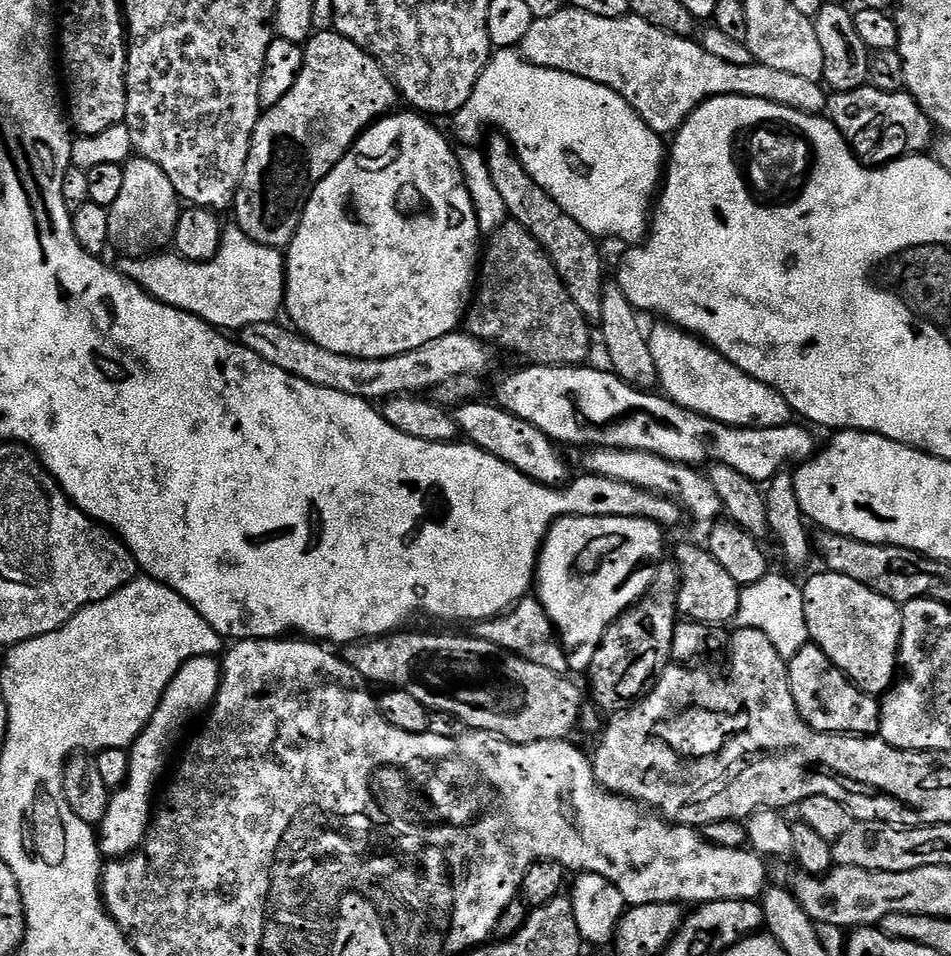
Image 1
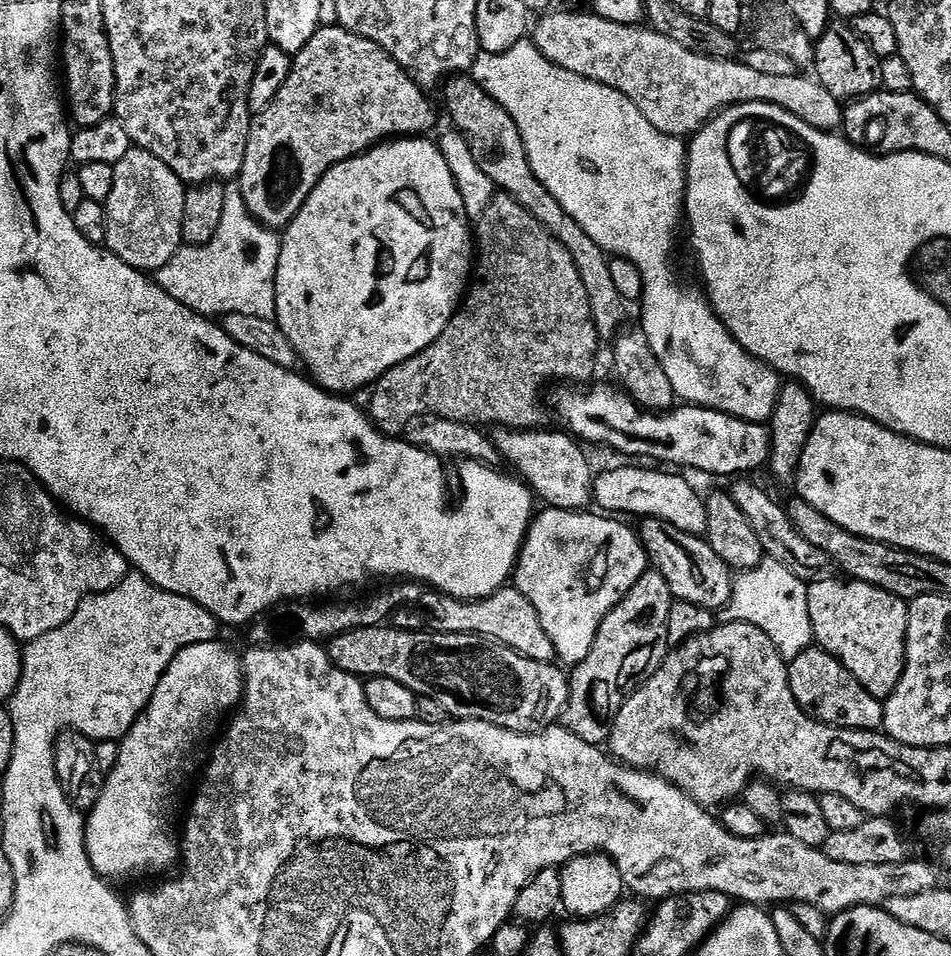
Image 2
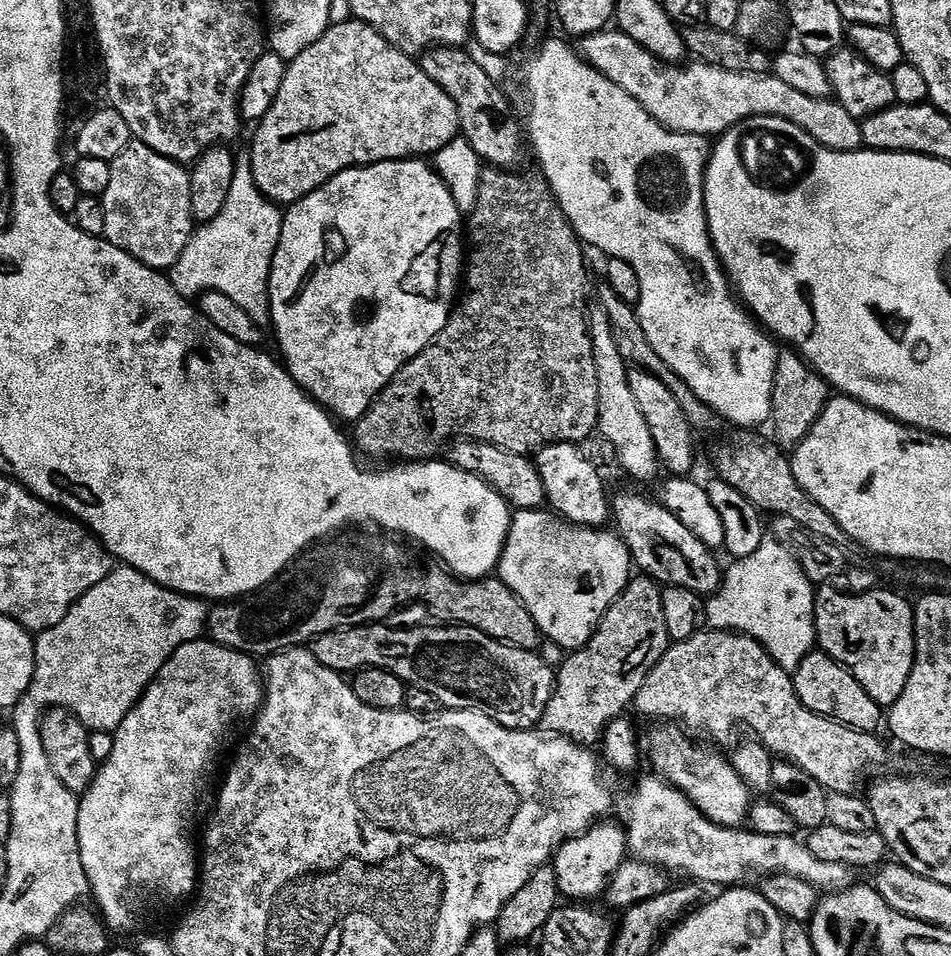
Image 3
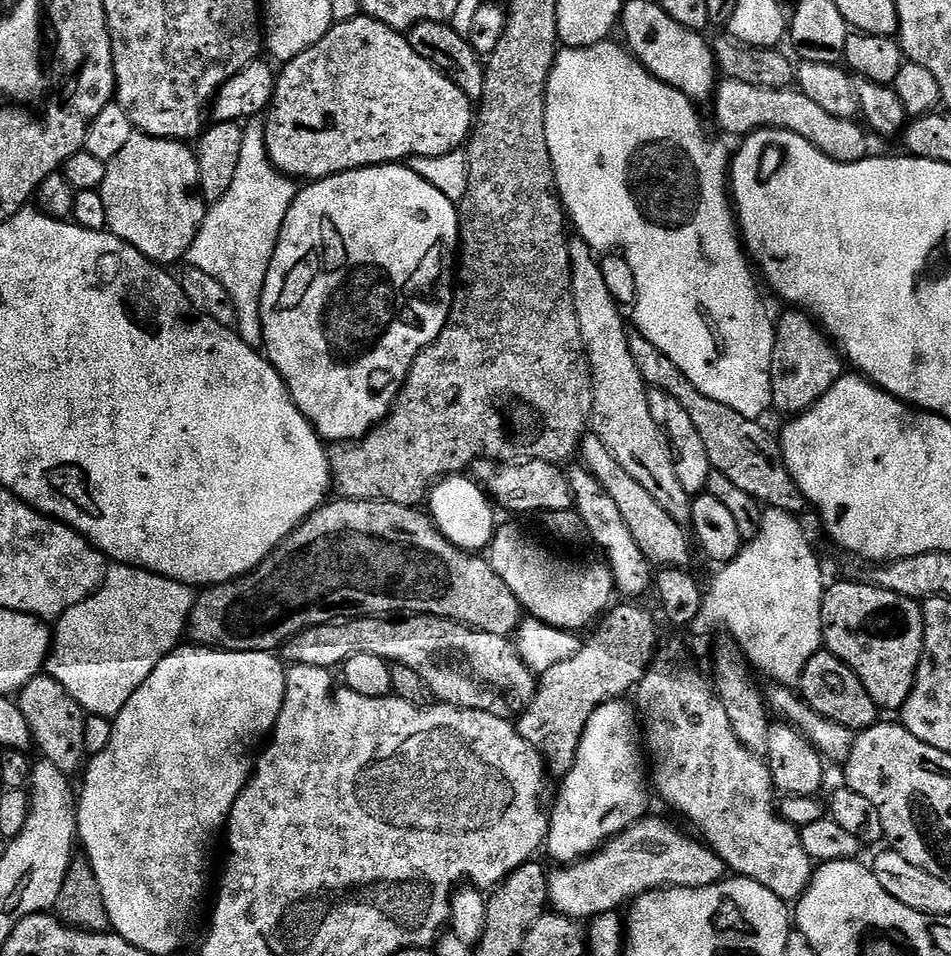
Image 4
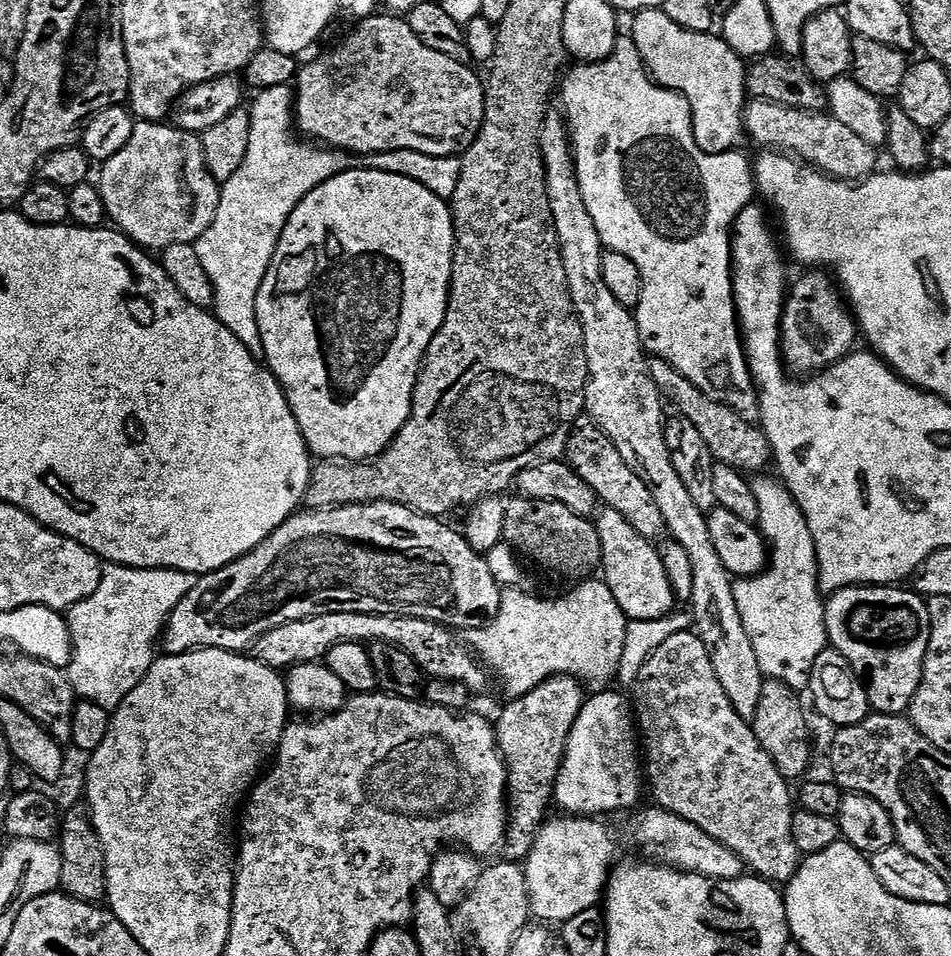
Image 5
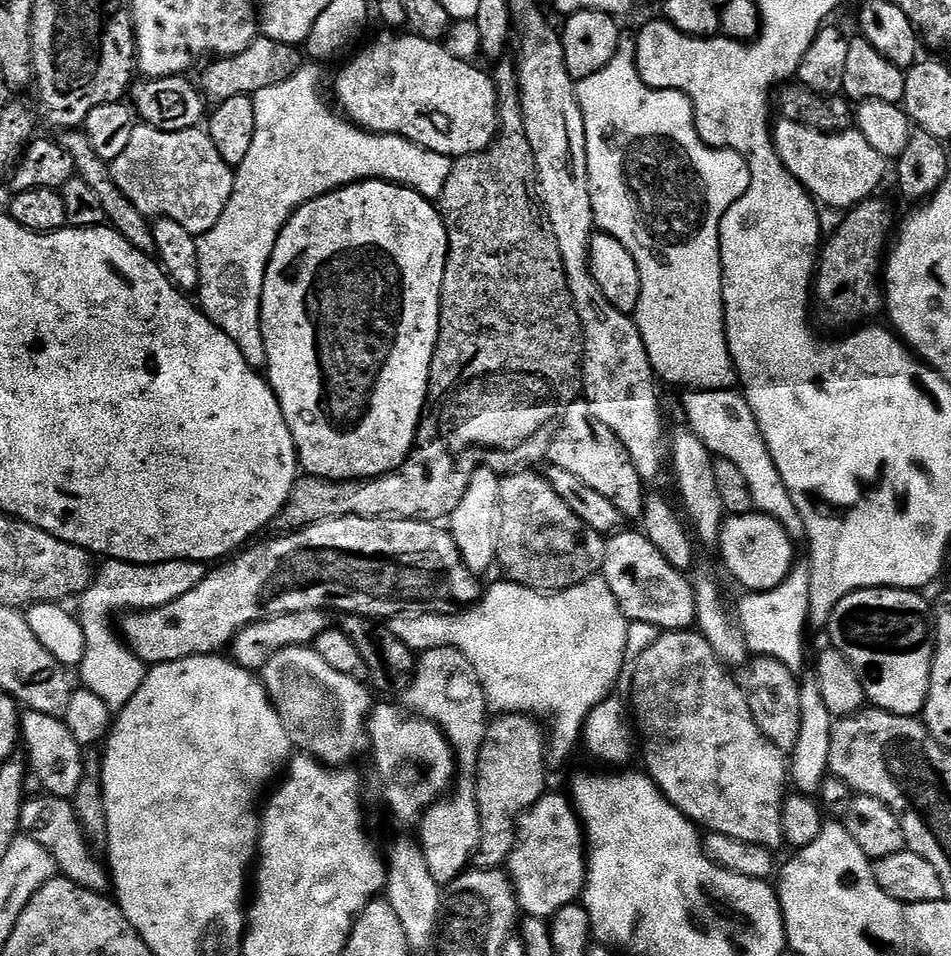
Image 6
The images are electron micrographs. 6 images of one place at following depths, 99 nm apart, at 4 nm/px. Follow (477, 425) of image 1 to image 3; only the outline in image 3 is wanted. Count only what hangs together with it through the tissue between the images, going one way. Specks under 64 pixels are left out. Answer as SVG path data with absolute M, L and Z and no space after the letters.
M551 444L541 448L534 456L536 469L542 474L551 511L585 528L604 528L610 520L610 496L604 493L604 480L595 462L588 460L582 449L574 444Z

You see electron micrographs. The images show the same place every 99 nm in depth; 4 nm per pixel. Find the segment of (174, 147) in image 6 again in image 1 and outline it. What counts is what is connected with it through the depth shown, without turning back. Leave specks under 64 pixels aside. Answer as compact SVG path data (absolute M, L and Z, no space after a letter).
M143 158L129 160L124 165L122 191L118 193L118 199L115 200L114 206L108 209L110 238L112 239L111 247L124 252L120 254L128 258L163 253L167 249L164 247L169 247L172 244L174 230L178 226L178 218L181 211L182 201L180 195L174 190L174 182L170 182L170 178L166 178L166 173L162 170L162 166L154 166L154 162Z

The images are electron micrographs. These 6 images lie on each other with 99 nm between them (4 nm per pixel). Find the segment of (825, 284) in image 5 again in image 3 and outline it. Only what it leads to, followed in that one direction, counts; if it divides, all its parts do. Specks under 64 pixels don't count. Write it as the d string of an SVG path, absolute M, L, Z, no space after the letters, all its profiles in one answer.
M795 350L781 351L774 366L774 394L770 421L770 429L772 428L773 432L771 435L775 443L785 450L795 450L806 438L806 434L810 434L829 399L828 383L804 361L803 356Z

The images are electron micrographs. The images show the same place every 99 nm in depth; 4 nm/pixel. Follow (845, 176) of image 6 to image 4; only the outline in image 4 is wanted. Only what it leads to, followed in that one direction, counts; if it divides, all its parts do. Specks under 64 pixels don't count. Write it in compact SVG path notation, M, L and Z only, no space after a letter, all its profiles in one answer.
M724 78L719 81L714 93L715 100L717 126L736 136L735 138L743 138L749 132L756 132L760 128L781 128L794 134L802 134L802 138L822 150L822 154L843 164L858 162L869 155L869 133L856 120L843 120L834 118L834 114L826 114L822 106L810 102L810 98L806 98L806 94L802 94L795 87L770 90Z

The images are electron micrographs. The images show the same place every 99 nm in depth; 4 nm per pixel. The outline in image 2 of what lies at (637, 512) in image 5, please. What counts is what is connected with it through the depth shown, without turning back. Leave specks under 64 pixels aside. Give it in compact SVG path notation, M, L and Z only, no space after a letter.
M644 520L641 525L638 535L649 565L666 578L676 600L708 608L714 614L727 608L732 601L734 572L722 558L718 558L718 554L714 554L707 539L686 534L661 520Z

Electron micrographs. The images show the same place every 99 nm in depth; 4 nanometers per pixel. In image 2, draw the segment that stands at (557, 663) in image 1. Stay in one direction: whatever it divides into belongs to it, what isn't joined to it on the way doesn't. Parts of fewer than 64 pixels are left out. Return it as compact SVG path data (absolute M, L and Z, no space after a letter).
M516 587L499 588L493 596L488 596L485 600L456 600L453 596L445 596L435 590L427 594L429 610L440 619L439 631L495 640L534 662L551 664L556 660L554 642L550 642L550 634L542 630L542 618L538 618L538 610L530 606L530 598L526 598L526 594L522 594Z

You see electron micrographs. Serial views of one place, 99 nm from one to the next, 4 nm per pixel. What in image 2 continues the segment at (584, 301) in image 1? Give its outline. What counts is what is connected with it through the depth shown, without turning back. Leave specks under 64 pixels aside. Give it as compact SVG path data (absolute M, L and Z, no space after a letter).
M457 74L451 77L443 85L443 88L444 104L448 107L449 118L452 119L451 127L455 131L461 132L466 138L466 142L470 142L470 150L474 150L474 158L478 161L478 166L482 166L486 178L490 178L490 182L496 185L503 195L508 196L514 202L518 202L530 215L538 218L538 222L542 222L544 229L554 238L558 238L566 246L566 250L570 250L574 264L578 266L578 272L582 274L582 282L586 285L586 294L590 298L590 310L594 317L594 326L598 330L601 341L615 341L625 327L624 307L626 307L626 301L622 294L618 294L618 286L614 286L614 277L610 274L612 260L609 253L600 248L598 242L594 242L594 238L590 238L590 234L586 234L586 230L582 230L582 226L578 226L578 222L574 222L574 218L570 218L570 214L566 214L566 210L562 210L558 198L554 198L554 194L550 194L550 190L546 190L546 186L542 186L542 182L538 182L534 170L530 170L530 158L526 154L526 142L522 142L522 134L518 130L514 118L510 118L510 114L506 114L506 110L497 100L490 98L490 94L485 90L483 84L473 80L471 75Z

